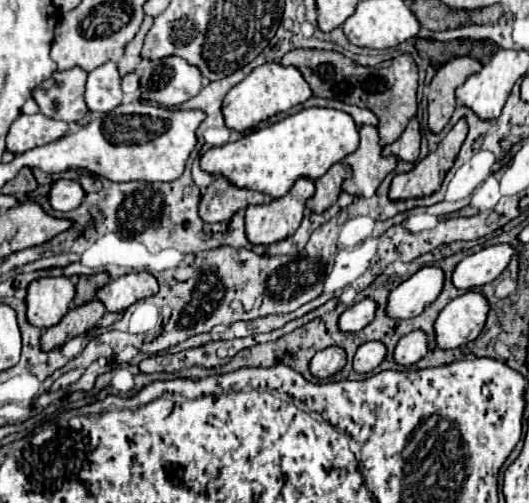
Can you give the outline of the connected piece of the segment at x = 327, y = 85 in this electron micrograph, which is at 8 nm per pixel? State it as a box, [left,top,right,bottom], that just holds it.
[281,48,419,146]

